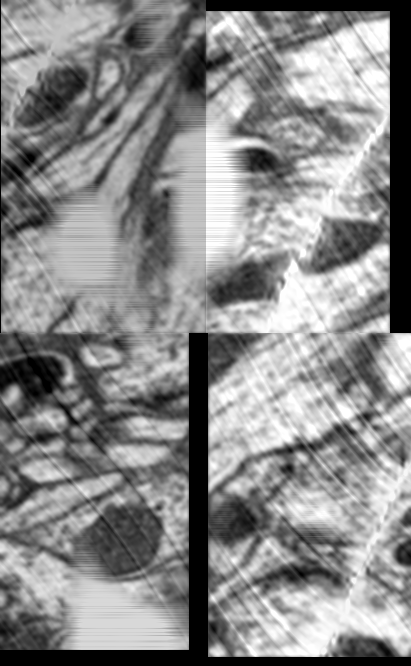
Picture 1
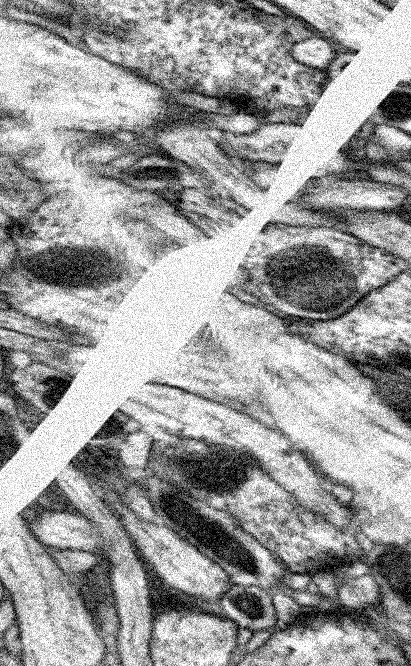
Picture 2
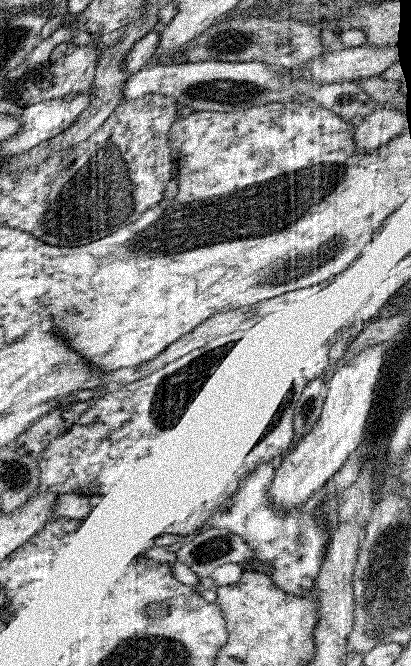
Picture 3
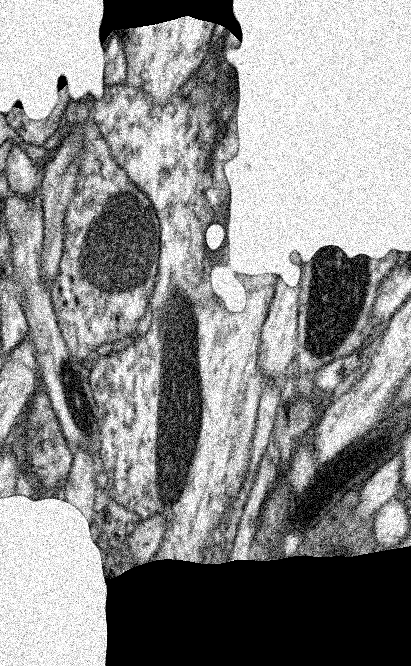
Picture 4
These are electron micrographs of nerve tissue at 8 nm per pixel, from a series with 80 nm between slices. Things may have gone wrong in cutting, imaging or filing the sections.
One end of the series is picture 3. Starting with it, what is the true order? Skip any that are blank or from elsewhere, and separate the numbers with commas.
3, 4, 1, 2

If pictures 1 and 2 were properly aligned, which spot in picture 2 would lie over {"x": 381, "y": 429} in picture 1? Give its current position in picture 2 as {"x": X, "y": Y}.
{"x": 272, "y": 446}

